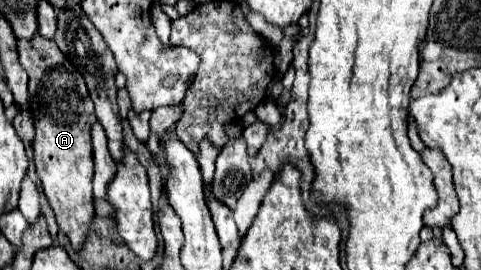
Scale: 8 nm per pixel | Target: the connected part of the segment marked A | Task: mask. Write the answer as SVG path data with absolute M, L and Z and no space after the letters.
M37 35L33 41L19 43L19 63L29 75L29 111L35 123L35 165L49 205L55 211L59 229L69 237L75 251L83 249L91 229L93 207L93 145L91 125L97 121L83 75L57 49L55 41Z

